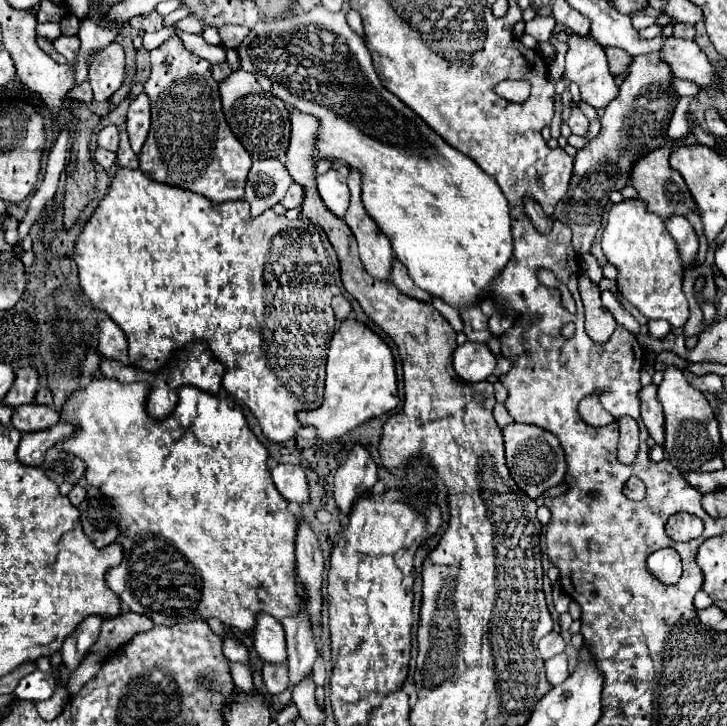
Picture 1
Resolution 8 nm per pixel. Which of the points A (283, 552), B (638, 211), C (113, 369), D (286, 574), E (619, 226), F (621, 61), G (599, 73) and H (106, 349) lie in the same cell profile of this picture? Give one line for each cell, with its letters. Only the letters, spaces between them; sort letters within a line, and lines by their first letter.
A D
B E
C
F
G
H

